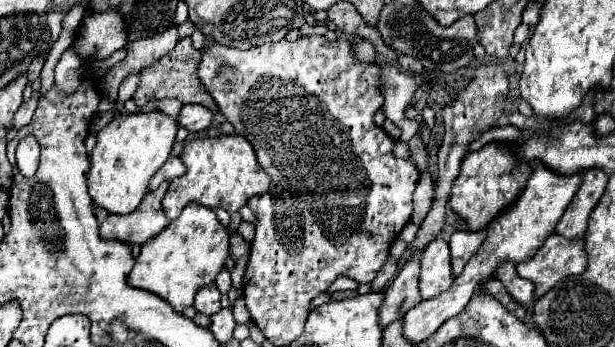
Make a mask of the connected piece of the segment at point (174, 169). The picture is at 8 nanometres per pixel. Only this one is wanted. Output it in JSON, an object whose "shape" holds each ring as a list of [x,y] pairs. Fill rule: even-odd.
{"shape":[[[169,157],[169,159],[165,161],[165,165],[153,175],[153,179],[151,179],[151,183],[149,183],[149,189],[155,191],[163,181],[171,181],[171,179],[175,179],[175,177],[181,177],[185,171],[187,171],[187,169],[185,169],[185,165],[183,165],[183,161],[181,161],[179,157]]]}

